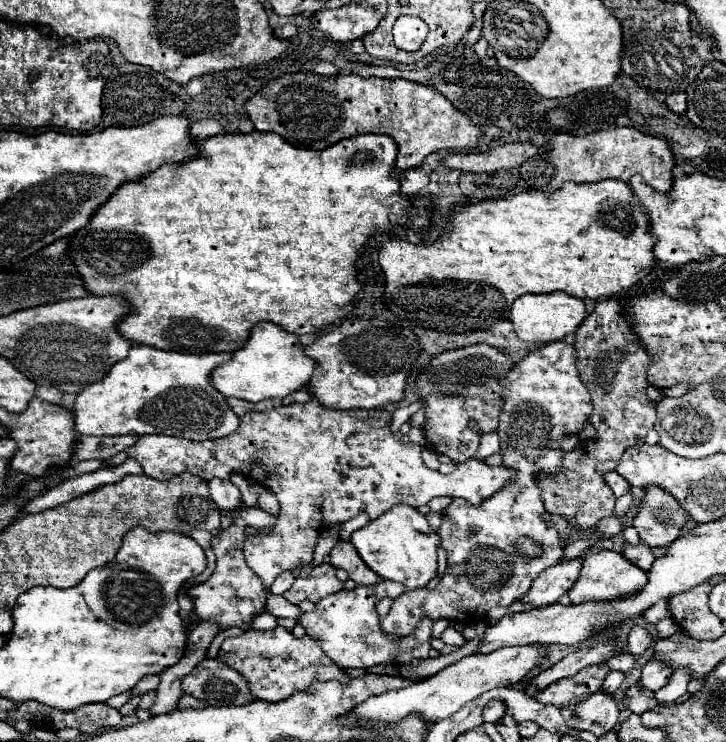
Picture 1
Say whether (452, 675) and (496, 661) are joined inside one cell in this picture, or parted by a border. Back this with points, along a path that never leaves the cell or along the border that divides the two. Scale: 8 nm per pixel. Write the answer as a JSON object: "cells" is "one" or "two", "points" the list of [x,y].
{"cells":"one","points":[[454,671]]}

